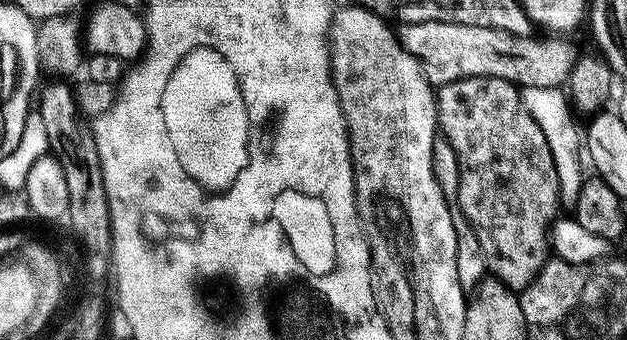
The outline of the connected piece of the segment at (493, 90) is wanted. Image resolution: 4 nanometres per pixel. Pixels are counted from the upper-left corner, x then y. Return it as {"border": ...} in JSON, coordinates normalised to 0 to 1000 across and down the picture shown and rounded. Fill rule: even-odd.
{"border":[[[794,226],[732,232],[718,250],[700,259],[695,268],[695,356],[700,394],[711,400],[718,426],[724,426],[724,462],[730,462],[730,509],[734,512],[730,521],[730,591],[737,603],[737,626],[743,626],[750,662],[756,662],[756,674],[762,685],[762,709],[769,709],[769,744],[775,744],[775,779],[780,800],[789,818],[801,824],[818,856],[828,862],[852,829],[855,806],[868,788],[868,776],[877,759],[876,668],[882,647],[888,641],[887,606],[895,606],[896,597],[893,547],[890,544],[890,497],[884,485],[884,462],[877,450],[871,391],[864,391],[858,356],[852,356],[852,344],[839,321],[831,259]]]}

